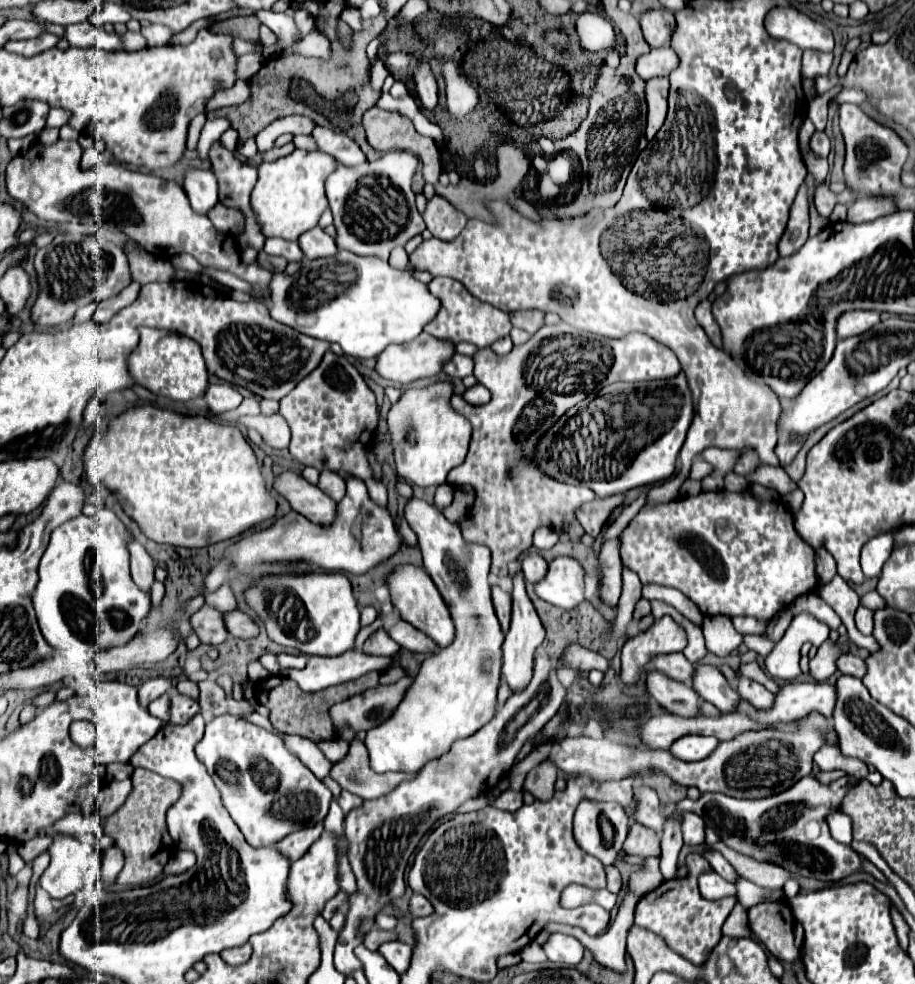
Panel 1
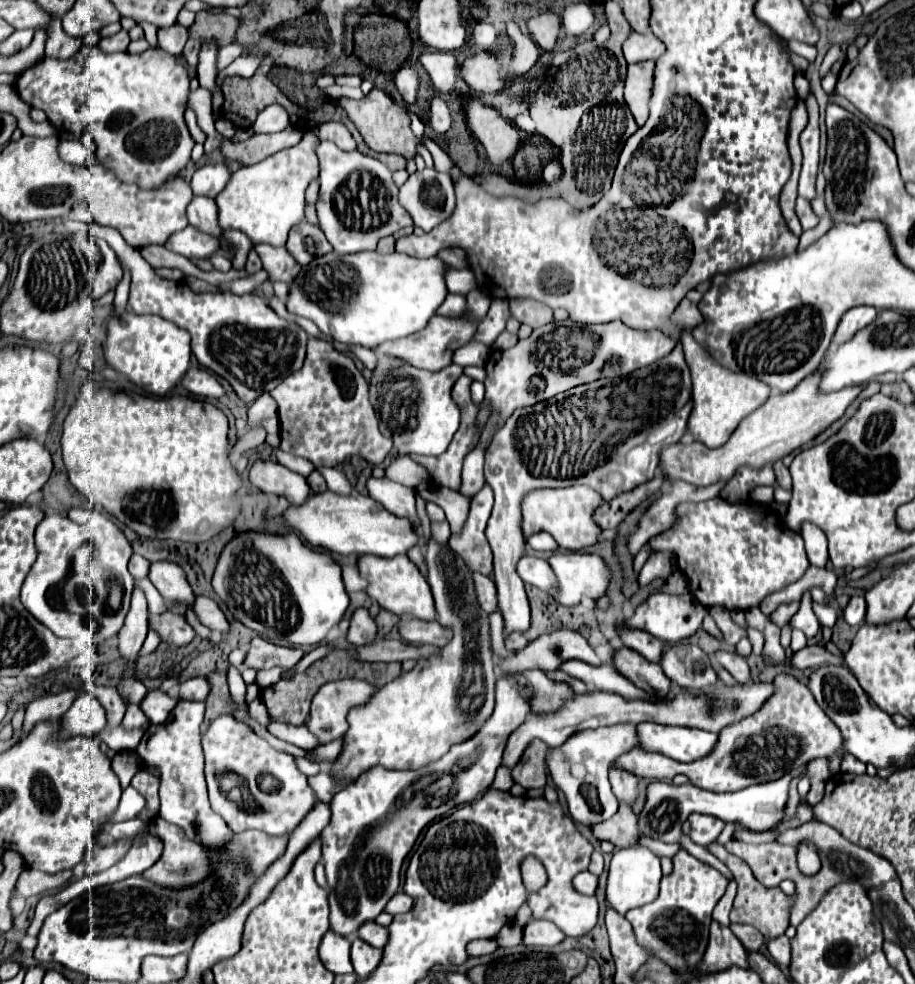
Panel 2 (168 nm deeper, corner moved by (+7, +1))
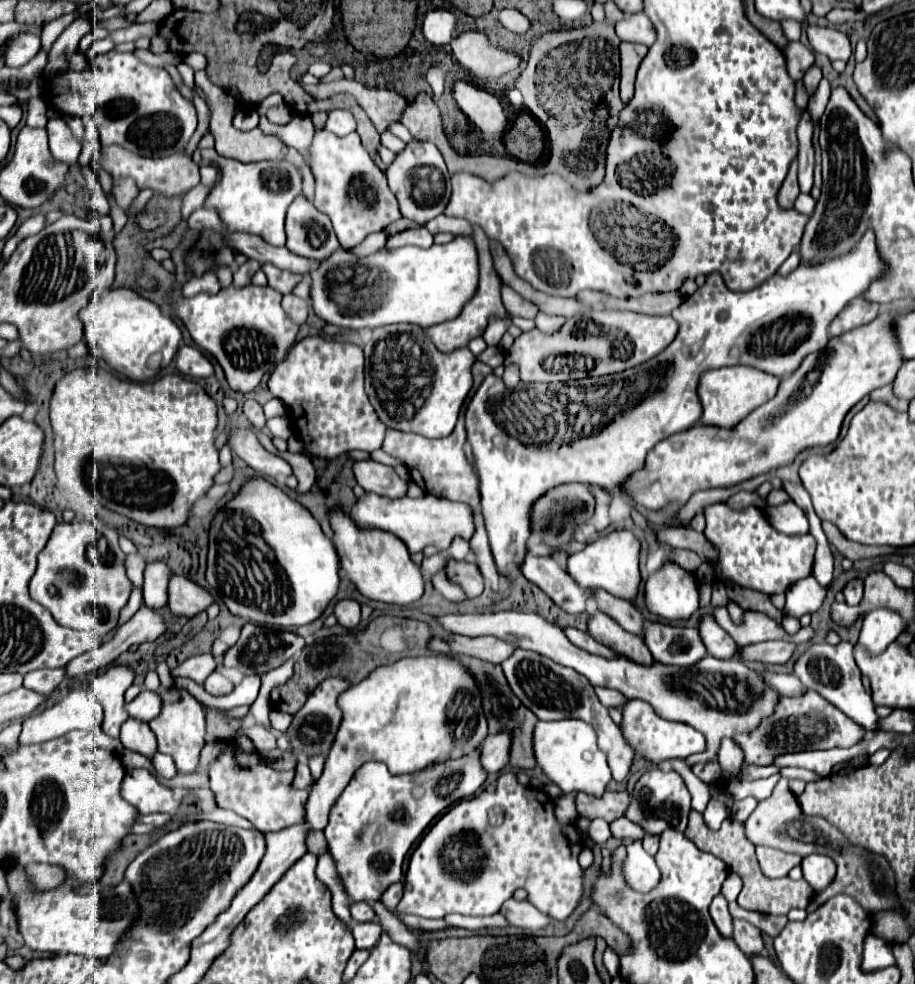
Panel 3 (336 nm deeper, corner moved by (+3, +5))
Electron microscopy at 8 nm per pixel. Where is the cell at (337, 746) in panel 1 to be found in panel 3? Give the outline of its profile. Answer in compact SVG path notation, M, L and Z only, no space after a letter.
M273 710L271 714L269 714L269 720L271 720L271 726L275 728L275 730L279 730L279 732L287 732L287 726L291 726L291 714L285 714L285 712L277 712L277 710Z

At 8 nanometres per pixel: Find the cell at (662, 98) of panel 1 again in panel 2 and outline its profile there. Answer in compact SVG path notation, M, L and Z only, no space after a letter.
M653 60L635 62L627 66L627 78L625 78L625 102L639 126L647 120L649 114L649 96L651 96L651 82L653 82Z

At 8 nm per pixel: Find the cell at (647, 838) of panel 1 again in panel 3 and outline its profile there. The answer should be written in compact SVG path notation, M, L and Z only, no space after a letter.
M607 792L603 798L591 798L587 794L575 796L577 816L587 818L587 820L603 818L607 822L613 822L613 820L625 816L629 802L631 800L629 800L627 792Z

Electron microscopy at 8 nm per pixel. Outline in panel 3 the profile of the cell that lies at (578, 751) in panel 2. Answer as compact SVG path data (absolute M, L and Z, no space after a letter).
M557 720L557 722L537 722L535 726L535 758L543 772L561 788L563 794L585 792L589 796L601 798L611 782L611 768L607 766L607 756L597 746L595 728L583 720Z

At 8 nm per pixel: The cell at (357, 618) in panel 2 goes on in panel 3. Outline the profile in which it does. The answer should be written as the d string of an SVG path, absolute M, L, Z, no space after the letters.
M341 600L335 606L335 616L343 628L355 630L361 622L361 606L355 600Z

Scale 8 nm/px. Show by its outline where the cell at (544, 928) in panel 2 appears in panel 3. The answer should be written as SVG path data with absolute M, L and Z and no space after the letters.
M507 900L501 906L501 914L517 928L527 928L527 930L543 930L551 924L551 918L543 912L539 912L531 902L519 902L519 900Z

